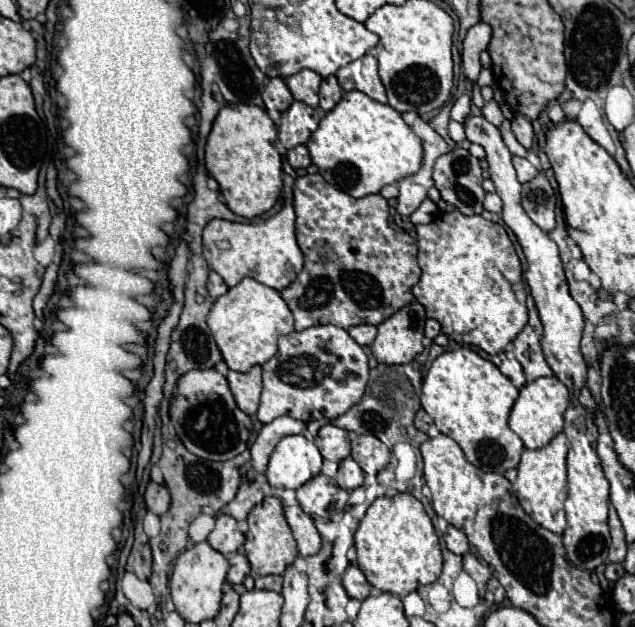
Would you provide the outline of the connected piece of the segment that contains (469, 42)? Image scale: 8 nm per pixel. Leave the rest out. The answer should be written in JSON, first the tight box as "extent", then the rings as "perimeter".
{"extent":[463,23,491,83],"perimeter":[[[477,23],[467,31],[467,37],[463,41],[463,73],[465,77],[475,83],[481,71],[479,53],[487,49],[491,41],[491,27],[487,23]]]}

